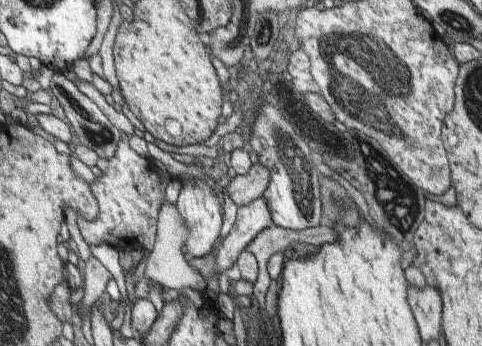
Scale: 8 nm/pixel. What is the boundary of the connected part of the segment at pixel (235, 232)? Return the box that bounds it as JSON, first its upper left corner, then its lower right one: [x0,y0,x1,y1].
[216,196,273,273]

